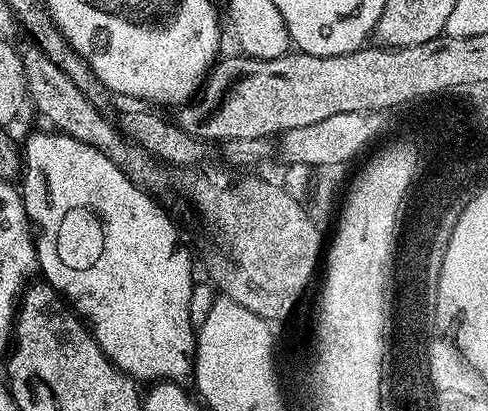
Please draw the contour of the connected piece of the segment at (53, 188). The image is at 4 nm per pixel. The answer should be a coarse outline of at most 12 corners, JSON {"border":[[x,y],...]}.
{"border":[[22,141],[36,264],[116,368],[193,372],[192,261],[151,192]]}

